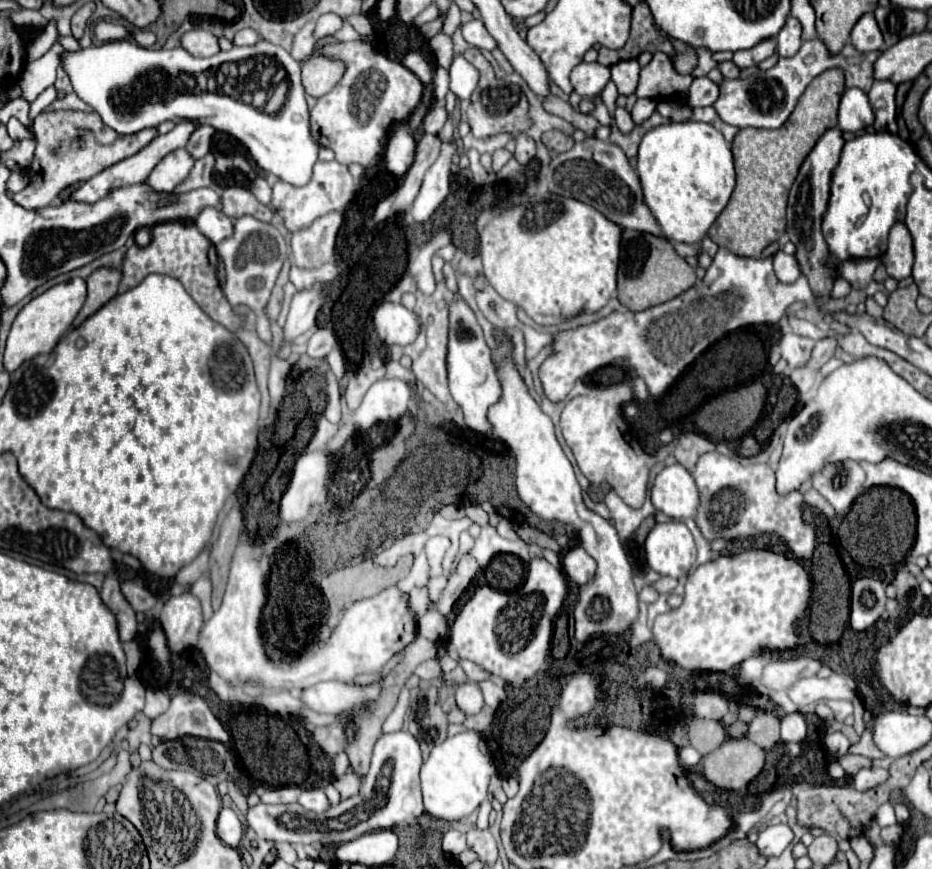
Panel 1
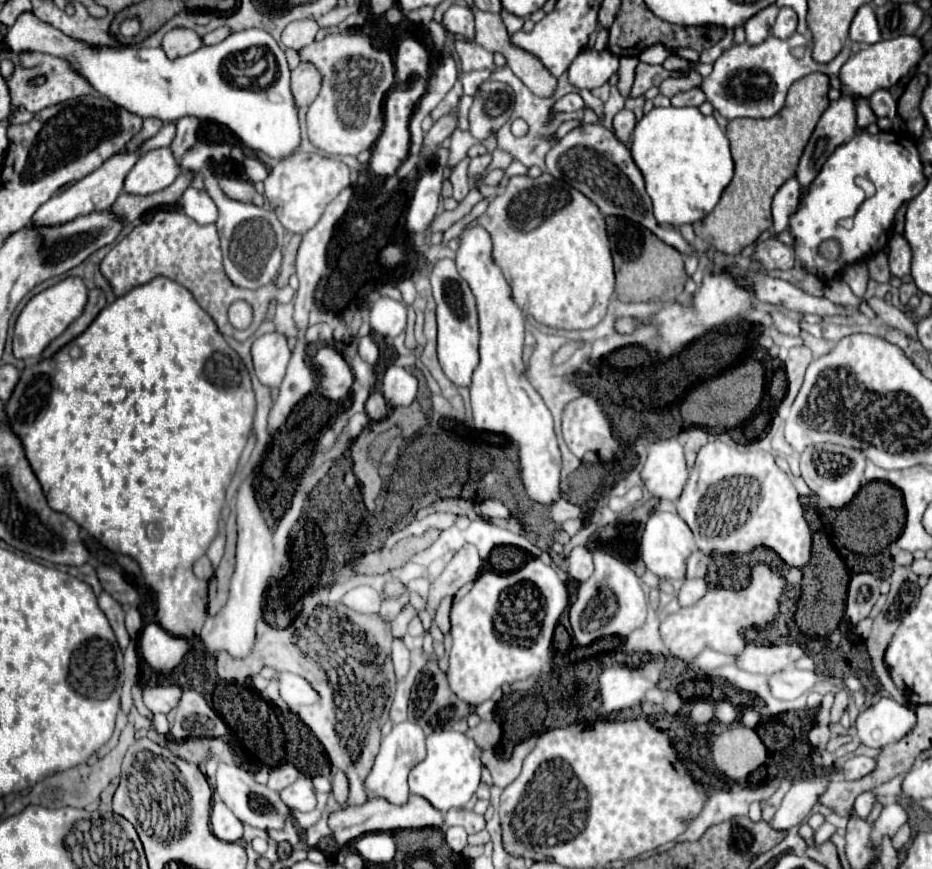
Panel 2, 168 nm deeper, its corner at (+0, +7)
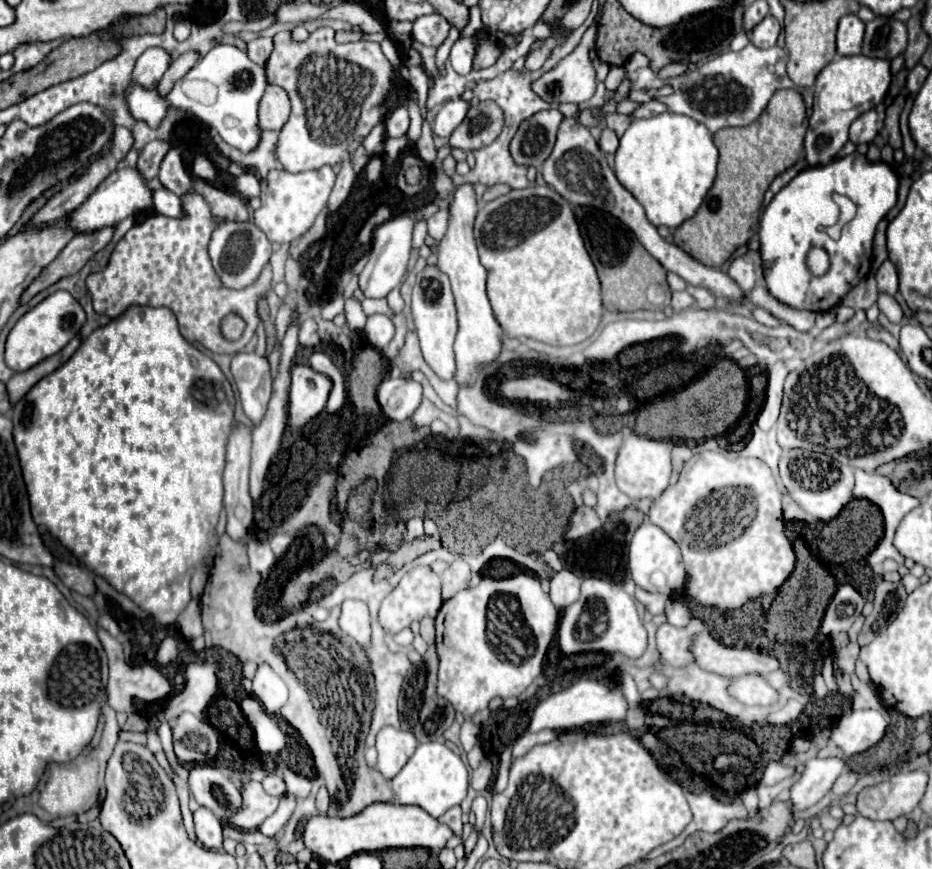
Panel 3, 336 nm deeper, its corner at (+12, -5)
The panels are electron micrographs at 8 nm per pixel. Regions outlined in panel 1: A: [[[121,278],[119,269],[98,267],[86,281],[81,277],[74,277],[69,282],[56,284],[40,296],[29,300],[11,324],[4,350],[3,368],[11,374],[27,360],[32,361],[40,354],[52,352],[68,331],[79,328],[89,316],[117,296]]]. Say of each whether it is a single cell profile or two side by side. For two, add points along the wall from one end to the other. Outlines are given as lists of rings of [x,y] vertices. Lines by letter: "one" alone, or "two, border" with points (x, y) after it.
A: two, border (86, 281), (86, 296), (71, 324), (72, 327)

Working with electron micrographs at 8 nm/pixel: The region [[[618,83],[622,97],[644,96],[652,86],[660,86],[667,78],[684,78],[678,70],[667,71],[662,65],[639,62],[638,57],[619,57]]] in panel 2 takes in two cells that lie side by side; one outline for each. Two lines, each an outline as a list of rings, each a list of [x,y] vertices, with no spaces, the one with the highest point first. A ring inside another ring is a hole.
[[[619,57],[618,83],[615,86],[624,98],[630,96],[638,62],[638,57]]]
[[[638,62],[636,76],[632,85],[630,96],[632,98],[644,96],[652,86],[660,86],[667,78],[684,78],[678,70],[667,71],[662,65]]]

